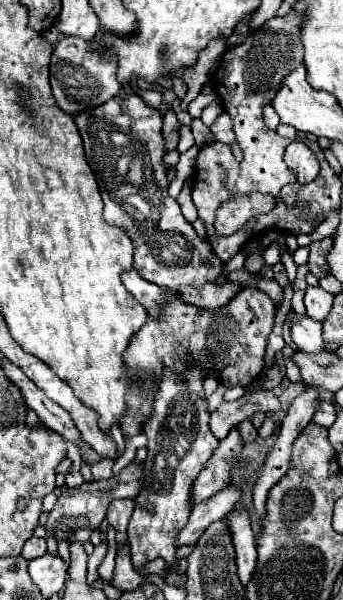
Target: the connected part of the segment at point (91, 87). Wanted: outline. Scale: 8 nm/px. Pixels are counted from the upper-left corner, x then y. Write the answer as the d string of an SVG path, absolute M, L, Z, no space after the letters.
M60 36L52 52L50 62L52 92L56 104L72 116L84 108L100 106L112 96L118 96L120 92L120 84L116 80L116 60L96 56L96 52L88 52L88 48L92 48L92 42L86 42L76 36Z

